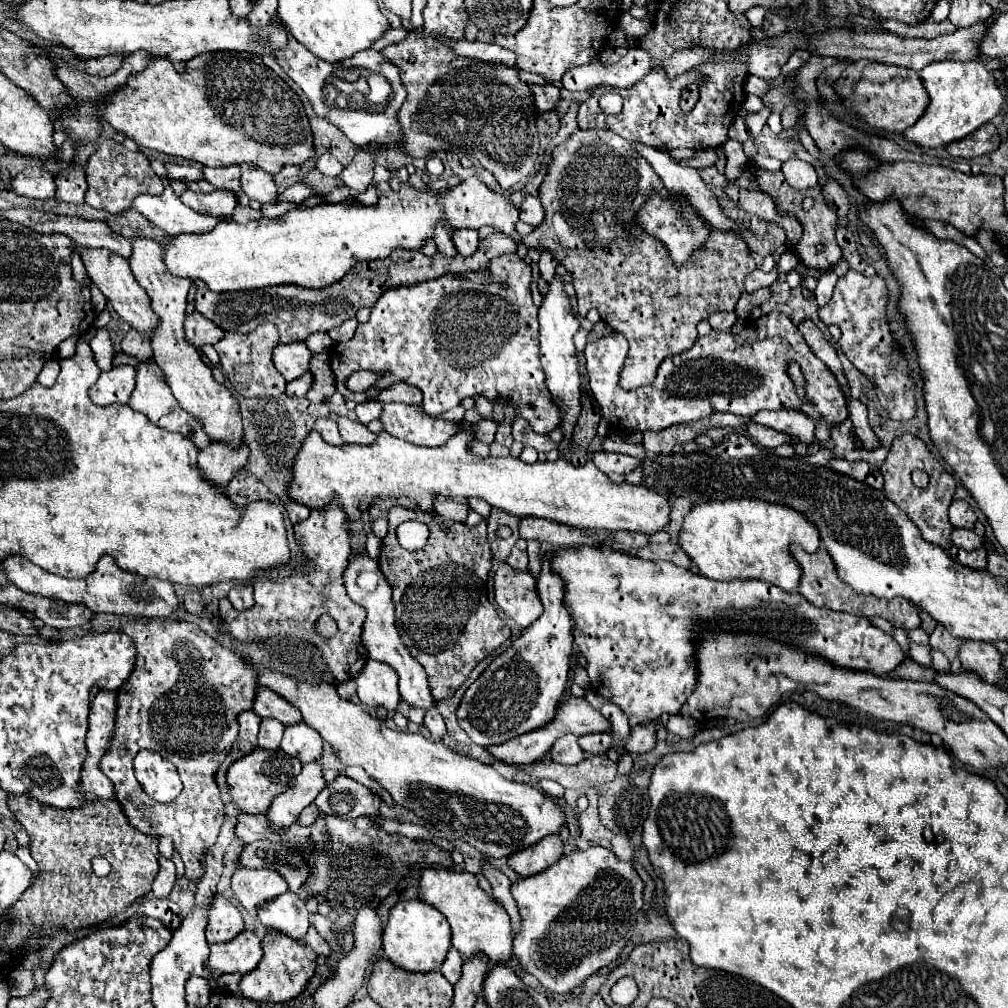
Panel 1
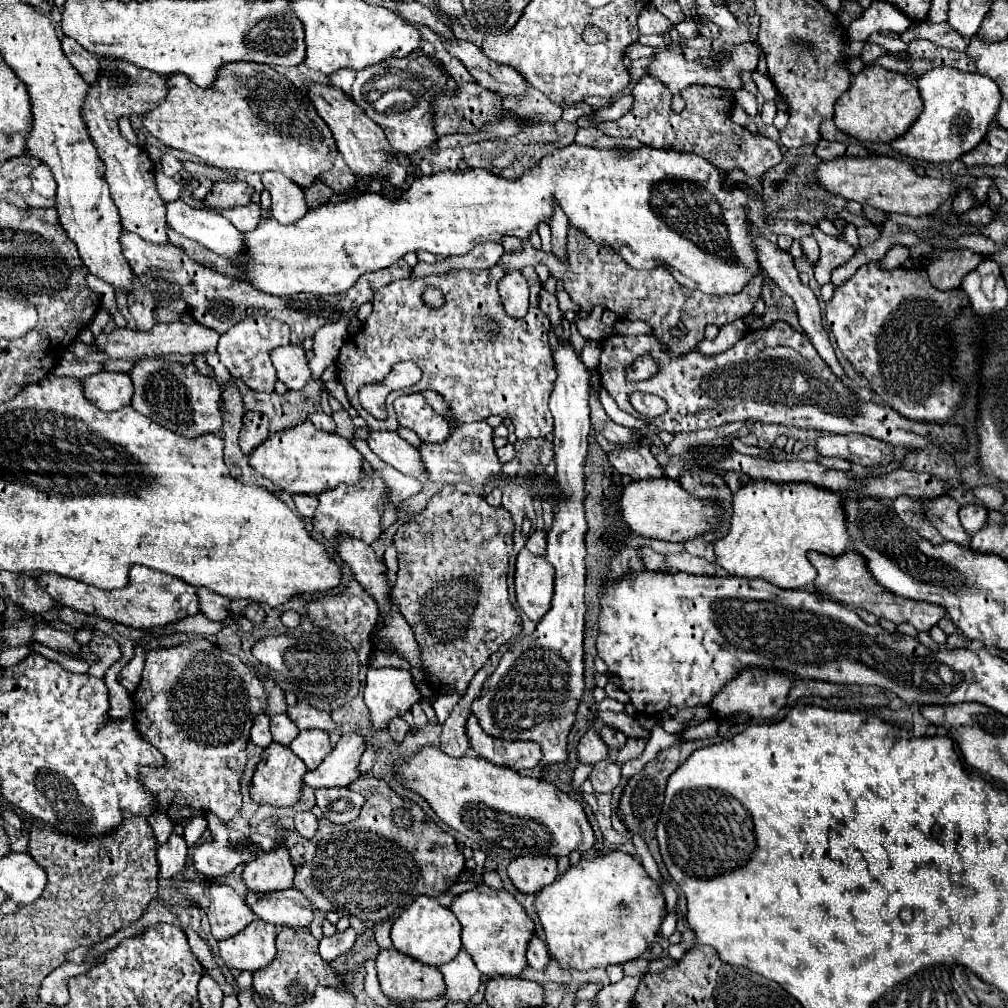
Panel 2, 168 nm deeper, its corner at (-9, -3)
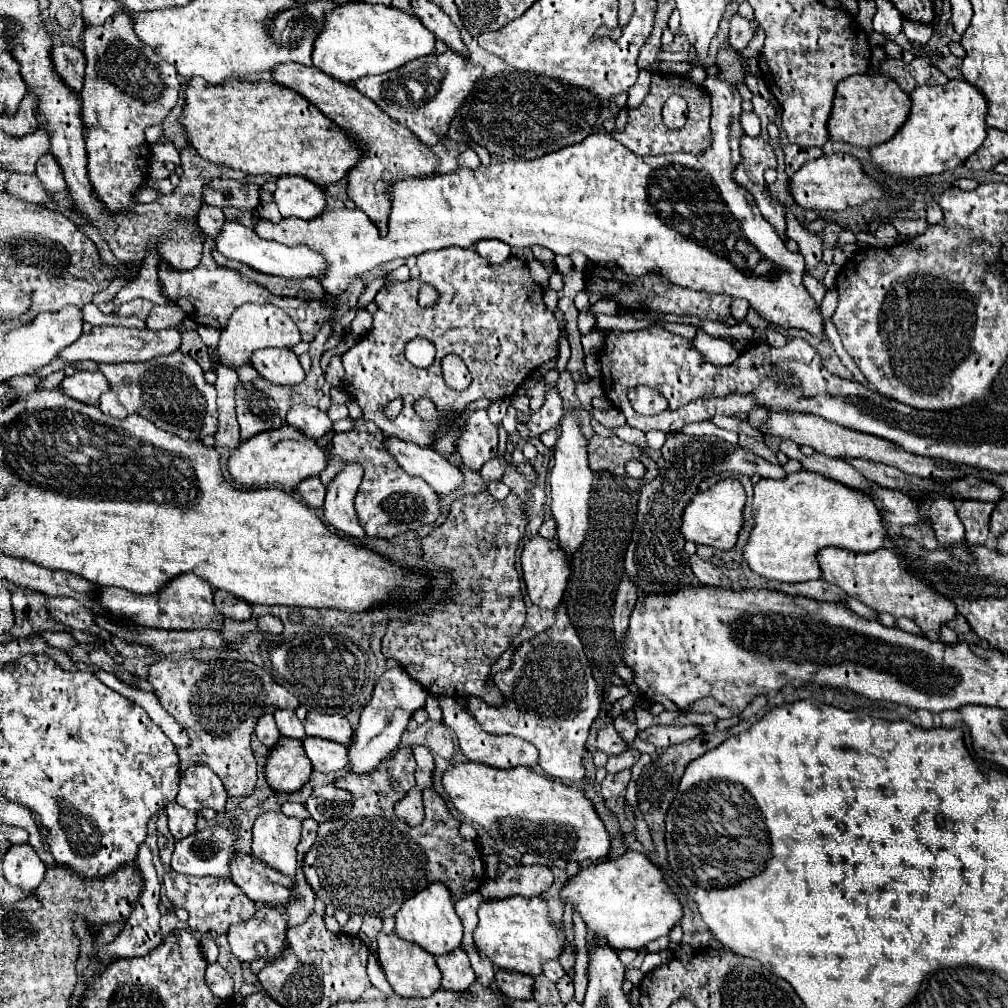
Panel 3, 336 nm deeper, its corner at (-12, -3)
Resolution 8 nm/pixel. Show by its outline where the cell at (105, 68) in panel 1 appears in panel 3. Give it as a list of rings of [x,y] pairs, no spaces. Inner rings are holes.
[[[59,44],[51,50],[51,62],[53,62],[55,74],[73,92],[79,94],[83,88],[83,72],[85,72],[85,56],[81,56],[81,50],[69,44]]]

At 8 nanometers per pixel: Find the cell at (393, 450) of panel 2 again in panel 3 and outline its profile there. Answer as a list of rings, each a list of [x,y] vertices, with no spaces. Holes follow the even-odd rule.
[[[387,438],[387,448],[407,474],[425,478],[439,496],[447,496],[465,484],[461,470],[433,448],[421,448],[393,438]]]

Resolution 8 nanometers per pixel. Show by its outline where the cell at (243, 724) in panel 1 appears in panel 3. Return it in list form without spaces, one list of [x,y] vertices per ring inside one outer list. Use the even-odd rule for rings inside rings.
[[[263,714],[263,716],[259,718],[259,724],[257,724],[257,728],[255,728],[255,736],[257,736],[265,746],[269,746],[269,748],[277,744],[281,732],[279,732],[275,720],[273,720],[273,714]]]

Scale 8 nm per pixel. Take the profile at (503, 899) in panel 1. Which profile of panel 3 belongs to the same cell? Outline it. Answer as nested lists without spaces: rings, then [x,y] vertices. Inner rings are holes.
[[[549,960],[549,962],[545,962],[545,968],[543,968],[543,974],[551,980],[551,982],[557,982],[557,980],[561,980],[563,976],[567,976],[567,972],[565,972],[565,968],[557,962],[557,960]]]

